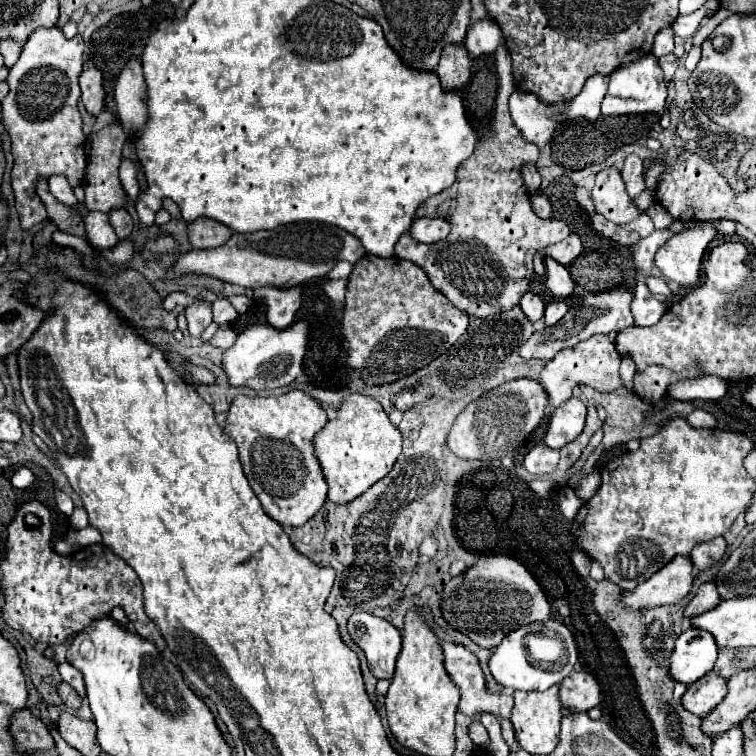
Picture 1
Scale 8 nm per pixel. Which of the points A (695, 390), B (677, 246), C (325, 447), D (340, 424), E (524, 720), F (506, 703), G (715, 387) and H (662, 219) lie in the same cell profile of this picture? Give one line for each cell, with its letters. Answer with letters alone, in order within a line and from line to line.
A G
B
C D
E
F
H

